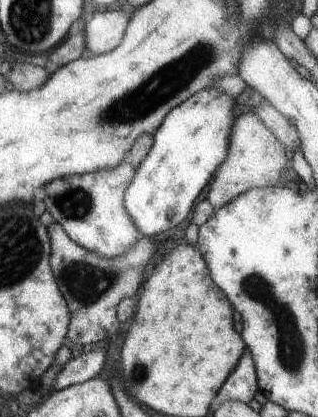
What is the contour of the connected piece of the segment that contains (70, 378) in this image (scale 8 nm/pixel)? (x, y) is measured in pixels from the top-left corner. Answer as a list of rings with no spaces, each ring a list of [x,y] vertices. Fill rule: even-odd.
[[[82,349],[75,353],[70,361],[63,365],[57,374],[52,391],[58,391],[72,384],[77,384],[87,379],[96,377],[106,361],[107,349],[88,351]]]

